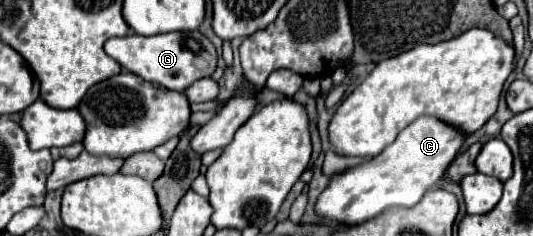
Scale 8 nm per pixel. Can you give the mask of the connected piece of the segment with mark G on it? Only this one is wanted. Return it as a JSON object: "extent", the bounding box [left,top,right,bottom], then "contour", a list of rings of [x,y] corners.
{"extent":[104,32,216,92],"contour":[[[166,32],[154,36],[130,34],[122,38],[110,38],[104,44],[104,50],[110,58],[114,58],[124,70],[140,76],[146,82],[160,84],[168,90],[182,92],[186,86],[200,78],[212,76],[216,68],[216,50],[212,42],[200,32]]]}

